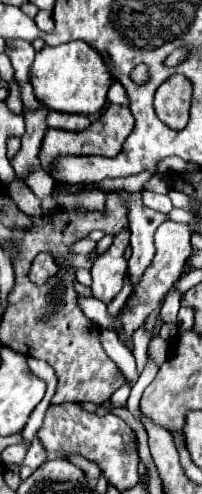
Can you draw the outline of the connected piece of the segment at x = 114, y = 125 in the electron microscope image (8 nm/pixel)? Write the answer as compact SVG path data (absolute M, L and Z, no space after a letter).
M112 104L98 120L94 120L90 124L90 130L84 130L82 134L48 128L46 136L42 140L42 146L40 146L40 154L38 154L40 166L42 166L42 170L50 172L52 162L56 162L60 156L108 156L108 158L114 158L122 150L122 144L128 138L128 134L132 132L132 128L134 128L134 116L132 116L130 108L116 106L116 104Z

